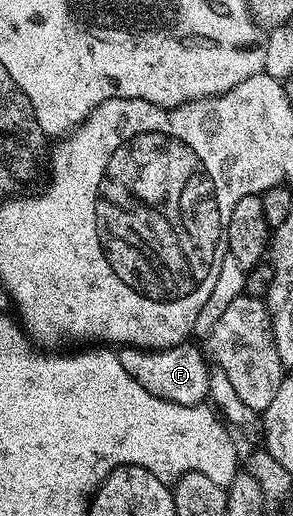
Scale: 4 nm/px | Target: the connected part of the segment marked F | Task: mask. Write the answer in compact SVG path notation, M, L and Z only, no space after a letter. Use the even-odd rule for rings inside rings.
M193 342L176 344L170 348L131 348L122 347L117 352L123 370L139 382L151 394L173 403L195 405L202 403L209 395L210 365L206 355ZM206 364L206 365L205 365Z

